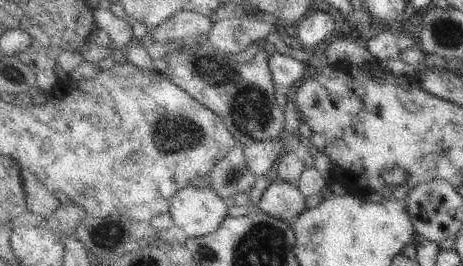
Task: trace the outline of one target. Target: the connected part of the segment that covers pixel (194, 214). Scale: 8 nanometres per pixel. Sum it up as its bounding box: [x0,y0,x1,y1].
[170,186,229,238]

